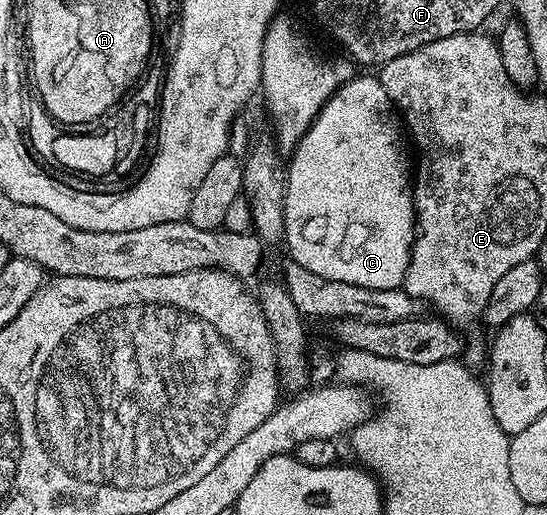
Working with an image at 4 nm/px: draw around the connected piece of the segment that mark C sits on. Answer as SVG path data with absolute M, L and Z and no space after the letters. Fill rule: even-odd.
M354 76L345 86L338 88L330 100L320 109L320 114L310 124L307 132L300 137L300 143L292 151L286 162L286 181L284 184L284 240L288 246L287 257L291 261L302 264L309 272L318 276L326 276L326 280L342 280L342 284L358 284L358 288L382 288L398 290L403 287L406 268L410 264L412 245L416 239L416 209L412 199L414 185L414 162L408 159L408 146L404 143L406 130L398 117L390 96L386 96L386 88L382 88L379 77L360 78Z

